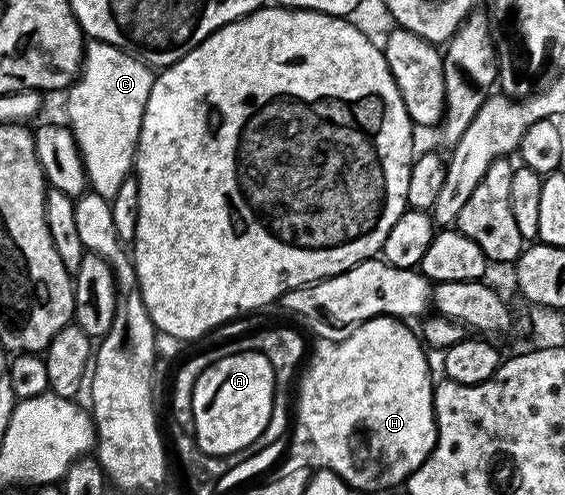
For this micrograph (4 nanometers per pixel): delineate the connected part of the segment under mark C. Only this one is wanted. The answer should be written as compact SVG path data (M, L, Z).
M89 40L87 42L80 72L66 93L68 96L66 125L71 129L80 148L91 192L110 199L133 172L138 135L142 131L142 115L146 111L146 99L150 99L153 76L153 70L145 62L127 53L125 49L119 49L105 41Z

